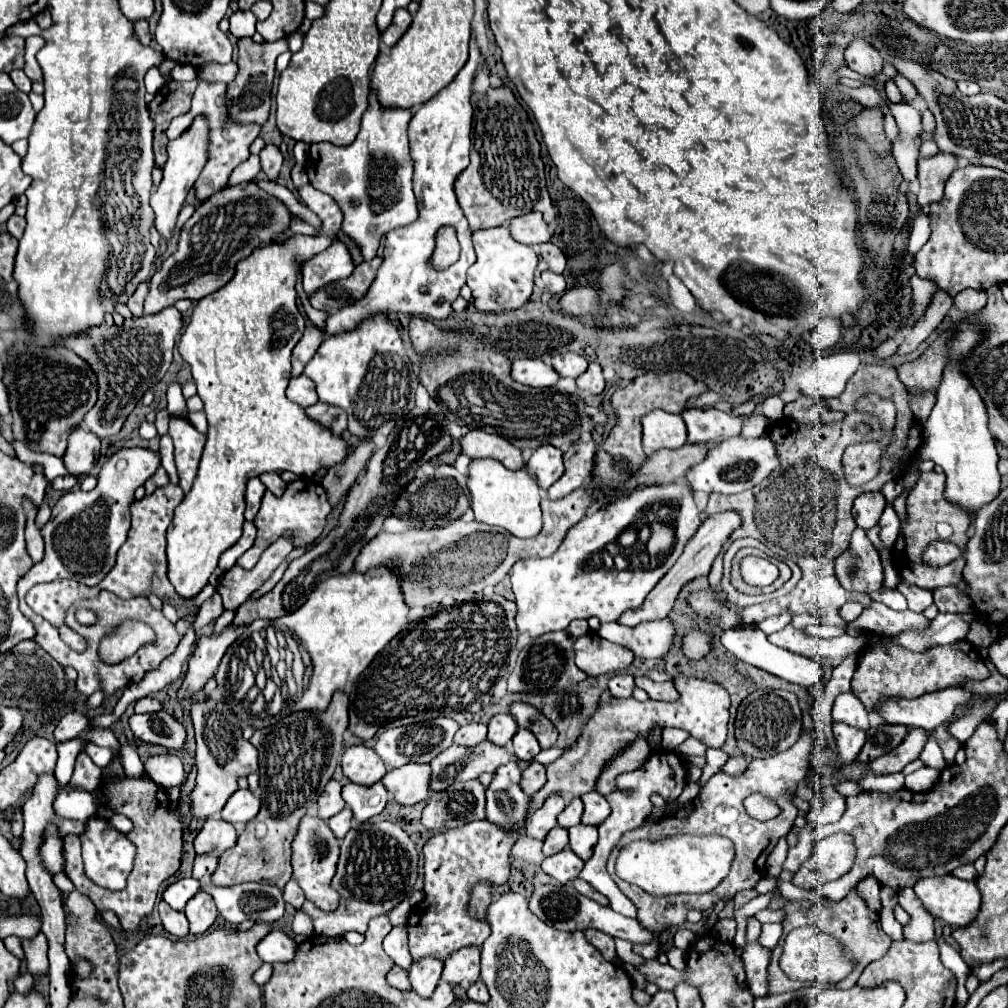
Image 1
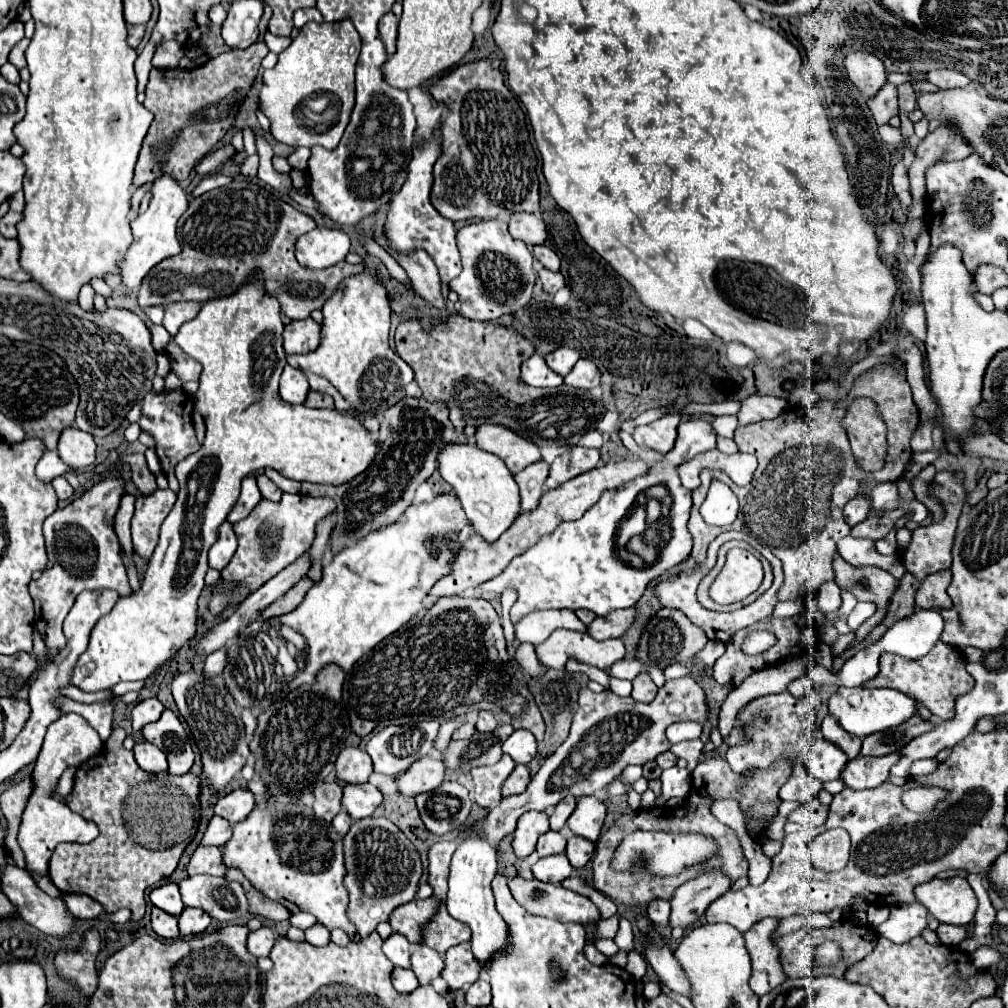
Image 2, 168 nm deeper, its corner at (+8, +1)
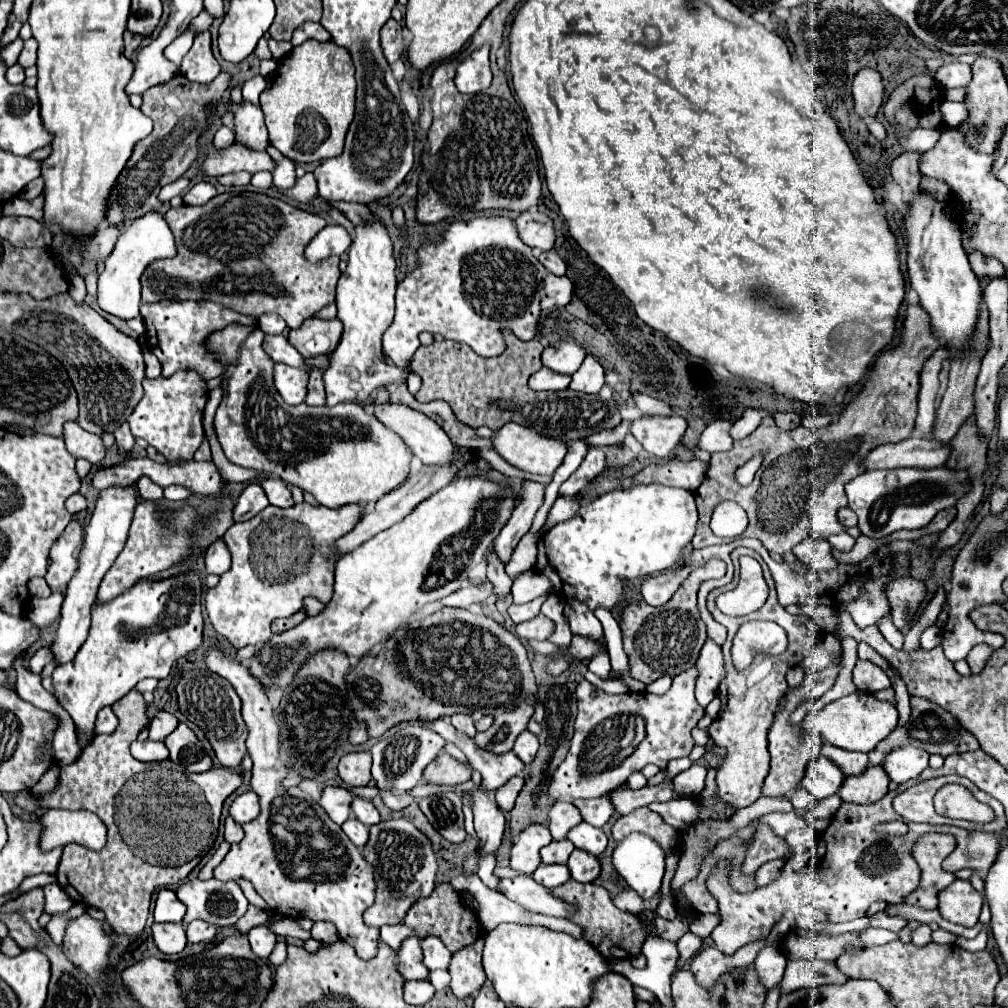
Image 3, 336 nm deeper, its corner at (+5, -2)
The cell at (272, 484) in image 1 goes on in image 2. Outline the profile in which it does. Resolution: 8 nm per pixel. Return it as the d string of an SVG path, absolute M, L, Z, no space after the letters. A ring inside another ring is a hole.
M258 473L258 475L256 475L256 481L258 481L258 489L260 489L260 493L262 493L262 497L264 497L264 499L280 501L282 491L274 485L274 481L270 481L264 473Z

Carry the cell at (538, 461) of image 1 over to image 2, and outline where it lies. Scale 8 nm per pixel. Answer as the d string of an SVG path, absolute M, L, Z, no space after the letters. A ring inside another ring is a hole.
M536 461L532 465L528 465L524 471L516 473L514 479L520 487L520 497L522 497L522 513L526 509L534 509L538 497L544 493L544 483L548 477L550 465L546 461Z

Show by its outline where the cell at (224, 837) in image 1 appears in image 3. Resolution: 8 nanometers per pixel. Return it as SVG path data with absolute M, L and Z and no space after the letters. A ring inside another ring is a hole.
M227 818L225 820L225 840L233 844L233 842L241 842L243 836L245 836L243 828L233 818Z

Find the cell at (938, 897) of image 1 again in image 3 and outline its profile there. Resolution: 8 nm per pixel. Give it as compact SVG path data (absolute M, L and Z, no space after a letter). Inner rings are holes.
M955 880L939 894L939 912L945 920L961 926L975 926L983 908L983 896L969 880Z

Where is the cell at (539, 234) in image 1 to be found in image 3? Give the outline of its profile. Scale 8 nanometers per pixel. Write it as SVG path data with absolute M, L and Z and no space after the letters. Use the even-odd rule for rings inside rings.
M521 212L515 218L519 238L527 242L535 250L551 250L555 244L555 232L553 232L553 222L549 216L541 212Z

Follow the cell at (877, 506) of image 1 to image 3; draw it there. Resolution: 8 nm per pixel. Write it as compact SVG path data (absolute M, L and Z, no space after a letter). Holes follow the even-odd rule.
M839 508L837 518L839 518L839 522L841 522L845 528L857 526L857 516L855 516L855 512L851 512L851 508Z

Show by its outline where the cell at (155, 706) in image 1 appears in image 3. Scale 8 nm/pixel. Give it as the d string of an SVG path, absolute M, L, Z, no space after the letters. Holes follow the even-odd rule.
M157 712L157 716L149 724L149 740L165 740L175 728L179 720L169 712Z

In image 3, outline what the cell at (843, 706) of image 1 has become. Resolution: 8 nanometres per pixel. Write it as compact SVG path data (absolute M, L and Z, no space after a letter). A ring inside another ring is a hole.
M827 744L821 748L821 756L829 758L833 764L837 764L843 772L843 776L859 776L867 770L867 754L863 752L843 752L841 748L827 748Z

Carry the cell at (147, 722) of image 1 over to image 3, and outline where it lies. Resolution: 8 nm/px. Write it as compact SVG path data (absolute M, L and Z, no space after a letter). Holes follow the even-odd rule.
M179 724L171 736L165 740L171 760L181 764L189 772L207 772L213 766L211 756L205 752L203 744L187 724Z

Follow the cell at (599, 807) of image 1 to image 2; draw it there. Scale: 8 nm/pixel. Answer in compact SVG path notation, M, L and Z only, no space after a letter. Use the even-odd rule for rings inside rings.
M580 797L574 813L568 819L572 833L596 841L606 819L606 803L598 797Z

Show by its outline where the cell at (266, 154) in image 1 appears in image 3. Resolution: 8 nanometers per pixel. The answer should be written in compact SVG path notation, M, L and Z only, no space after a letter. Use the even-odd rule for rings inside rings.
M237 172L237 174L225 174L225 176L219 176L217 182L223 184L223 186L245 186L249 184L251 180L251 174L249 172Z

